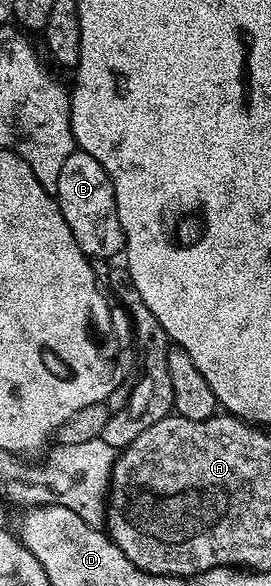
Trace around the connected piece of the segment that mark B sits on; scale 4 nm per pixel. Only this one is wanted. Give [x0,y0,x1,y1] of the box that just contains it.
[54,149,125,260]

